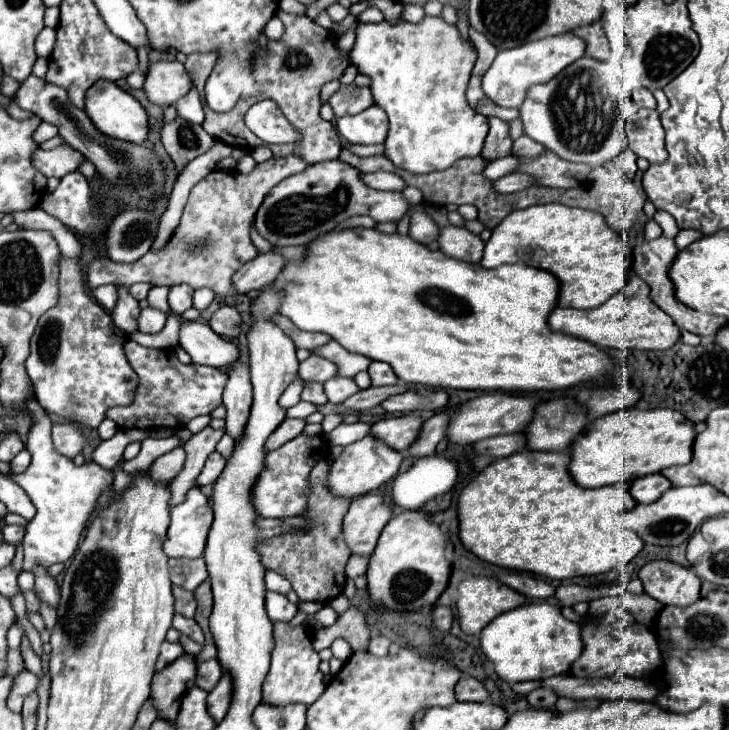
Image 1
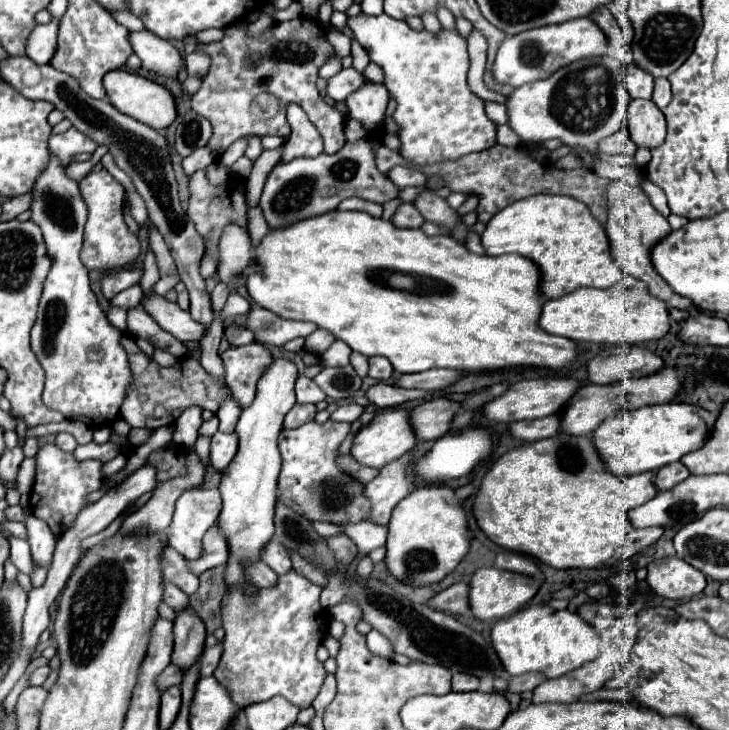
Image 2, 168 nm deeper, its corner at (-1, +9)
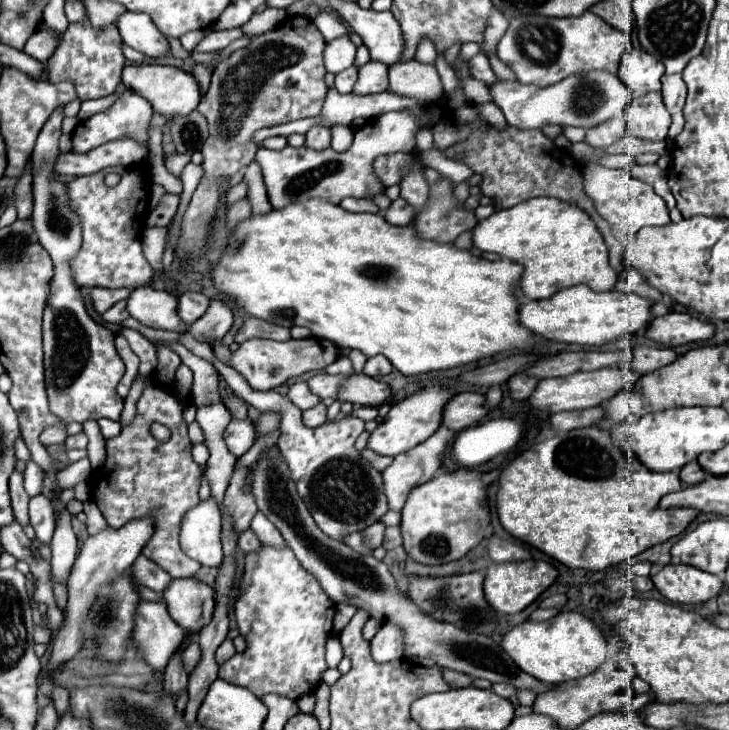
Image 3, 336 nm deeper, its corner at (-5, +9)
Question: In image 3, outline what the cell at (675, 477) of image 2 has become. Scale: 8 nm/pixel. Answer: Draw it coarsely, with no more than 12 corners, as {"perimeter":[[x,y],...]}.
{"perimeter":[[696,461],[680,469],[680,481],[694,485],[706,475]]}

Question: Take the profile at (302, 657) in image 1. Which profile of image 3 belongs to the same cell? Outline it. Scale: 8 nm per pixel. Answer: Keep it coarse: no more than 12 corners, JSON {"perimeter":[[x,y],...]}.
{"perimeter":[[288,547],[246,557],[218,677],[298,699],[336,605]]}

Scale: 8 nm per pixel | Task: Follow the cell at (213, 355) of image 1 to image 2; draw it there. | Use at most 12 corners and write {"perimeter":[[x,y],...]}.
{"perimeter":[[144,295],[142,309],[182,343],[206,329],[160,295]]}

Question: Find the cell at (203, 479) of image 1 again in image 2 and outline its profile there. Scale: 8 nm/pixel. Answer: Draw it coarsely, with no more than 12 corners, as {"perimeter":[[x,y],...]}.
{"perimeter":[[218,431],[212,437],[210,461],[224,469],[236,455],[236,433]]}

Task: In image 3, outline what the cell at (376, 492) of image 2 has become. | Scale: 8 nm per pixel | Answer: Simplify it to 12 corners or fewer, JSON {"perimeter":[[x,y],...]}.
{"perimeter":[[440,427],[430,439],[394,457],[382,471],[392,511],[414,487],[440,469],[454,433]]}

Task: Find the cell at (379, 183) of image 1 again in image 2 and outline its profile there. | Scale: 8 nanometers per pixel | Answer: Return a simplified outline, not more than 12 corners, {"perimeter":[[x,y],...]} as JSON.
{"perimeter":[[394,167],[388,177],[396,187],[424,187],[426,175]]}

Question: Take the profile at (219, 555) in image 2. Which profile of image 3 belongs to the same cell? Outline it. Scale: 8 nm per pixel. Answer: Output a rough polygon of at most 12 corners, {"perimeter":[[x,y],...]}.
{"perimeter":[[236,469],[222,507],[236,535],[258,511],[254,497],[242,495],[248,469]]}

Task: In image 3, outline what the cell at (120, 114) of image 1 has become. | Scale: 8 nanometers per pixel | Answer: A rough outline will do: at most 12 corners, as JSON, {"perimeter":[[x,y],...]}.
{"perimeter":[[128,65],[126,89],[154,113],[174,119],[200,103],[190,73],[166,65]]}

